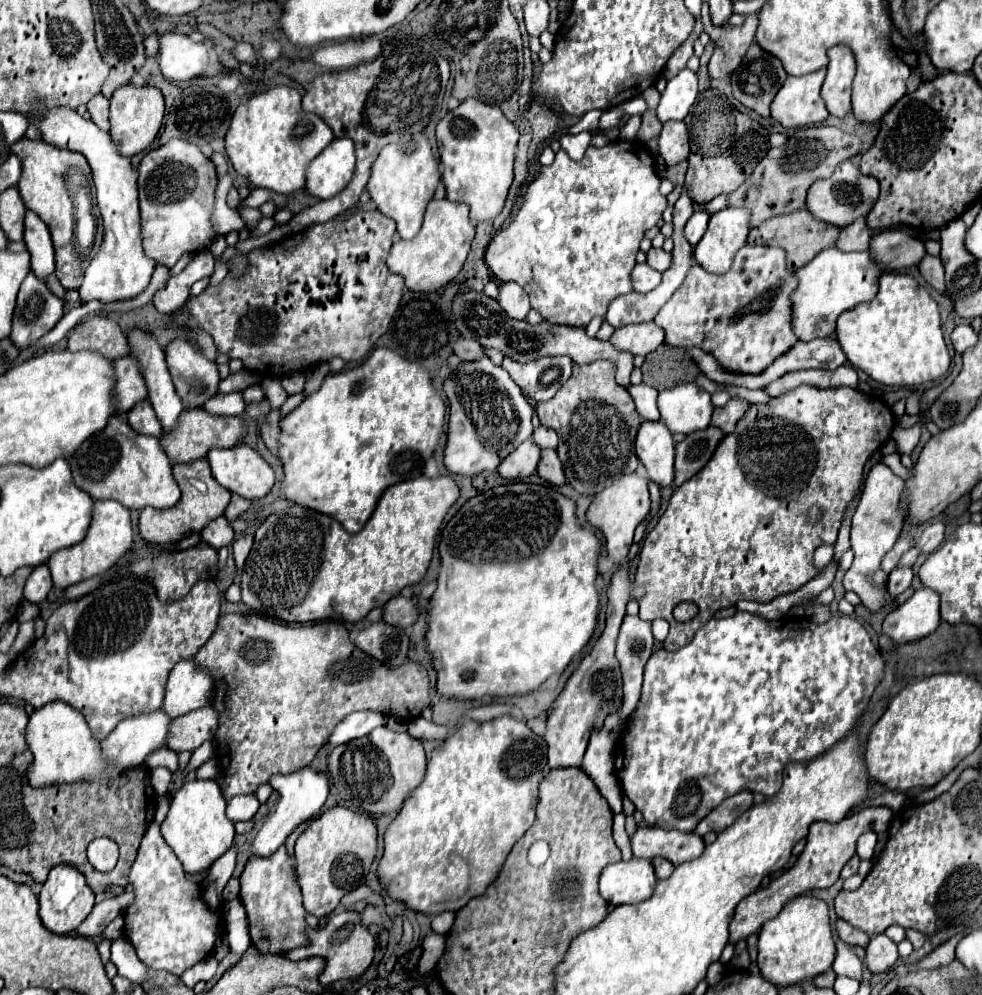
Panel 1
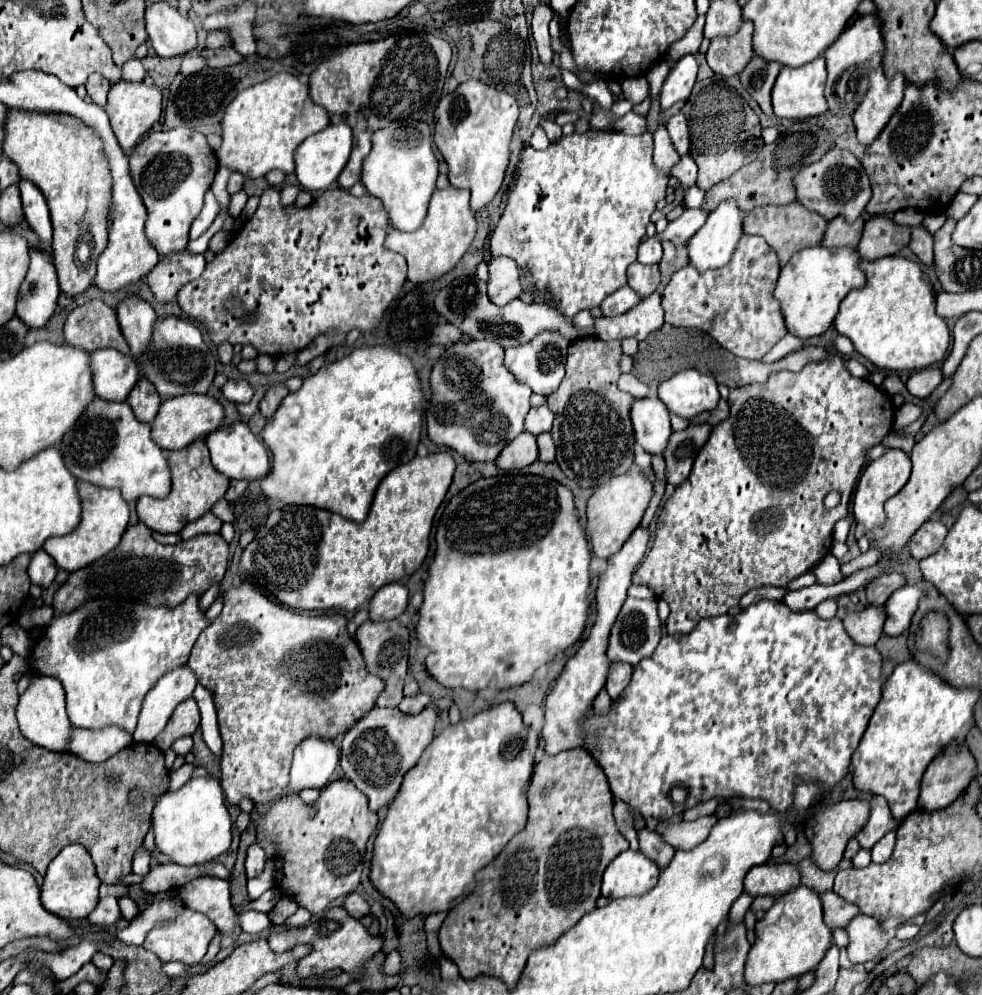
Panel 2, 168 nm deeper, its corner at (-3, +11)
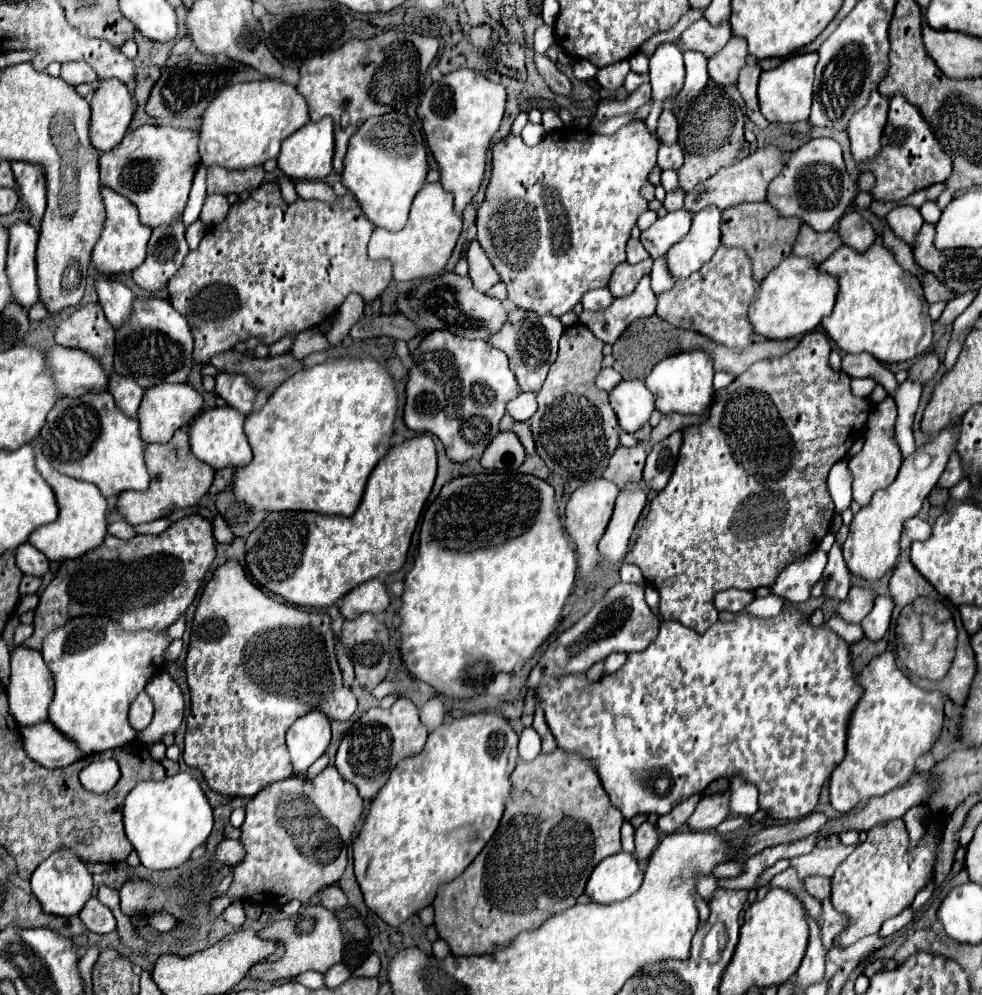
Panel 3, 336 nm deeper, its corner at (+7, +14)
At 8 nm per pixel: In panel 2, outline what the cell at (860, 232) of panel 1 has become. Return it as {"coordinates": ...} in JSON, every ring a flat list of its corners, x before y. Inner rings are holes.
{"coordinates":[[842,216,834,218,834,220,828,222,822,246,828,246,828,248,836,248,836,246,856,248,858,242,860,242,862,230,864,230,864,218,858,218,854,222,846,222]]}

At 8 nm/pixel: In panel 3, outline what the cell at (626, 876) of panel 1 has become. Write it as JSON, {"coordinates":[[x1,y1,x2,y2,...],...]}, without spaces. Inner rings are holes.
{"coordinates":[[620,851,596,865,584,893,594,903,616,903,640,889,642,875,636,857]]}

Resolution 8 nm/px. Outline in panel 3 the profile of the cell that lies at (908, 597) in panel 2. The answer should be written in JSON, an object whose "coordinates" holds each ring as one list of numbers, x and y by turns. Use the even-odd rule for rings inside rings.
{"coordinates":[[878,595,872,611,860,623,864,637,870,639,870,641,880,641,888,631,890,615,892,615,892,599,888,595]]}

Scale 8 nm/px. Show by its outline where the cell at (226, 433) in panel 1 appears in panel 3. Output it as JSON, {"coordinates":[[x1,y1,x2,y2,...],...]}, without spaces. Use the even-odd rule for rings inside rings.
{"coordinates":[[164,383,154,385,144,391,144,401,140,403,140,435,144,443,166,443,172,439,174,431,192,423,194,417,202,411,202,395,186,383]]}

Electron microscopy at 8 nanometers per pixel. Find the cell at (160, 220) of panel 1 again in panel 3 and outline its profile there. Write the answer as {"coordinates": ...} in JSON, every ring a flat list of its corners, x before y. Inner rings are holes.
{"coordinates":[[142,125,128,131,118,147,100,155,100,183,130,199,140,211,140,221,154,229,182,215,198,165,198,135,194,131]]}

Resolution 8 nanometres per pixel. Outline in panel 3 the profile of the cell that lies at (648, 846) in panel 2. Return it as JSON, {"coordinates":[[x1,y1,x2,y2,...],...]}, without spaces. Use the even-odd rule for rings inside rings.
{"coordinates":[[642,823,638,829,636,829,636,857,638,859,648,859,652,855,652,851,656,849,658,845,658,831,652,823]]}

